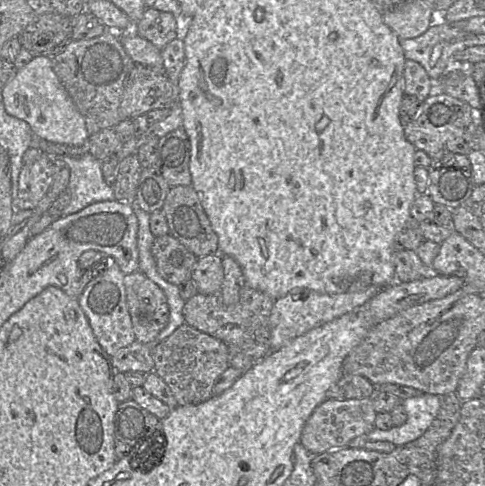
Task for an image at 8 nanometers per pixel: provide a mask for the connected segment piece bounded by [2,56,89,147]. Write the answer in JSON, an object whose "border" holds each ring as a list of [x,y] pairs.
{"border":[[[34,56],[26,66],[18,69],[15,77],[11,81],[4,84],[2,95],[6,112],[26,122],[39,138],[56,144],[86,147],[89,134],[85,120],[54,72],[52,57]]]}

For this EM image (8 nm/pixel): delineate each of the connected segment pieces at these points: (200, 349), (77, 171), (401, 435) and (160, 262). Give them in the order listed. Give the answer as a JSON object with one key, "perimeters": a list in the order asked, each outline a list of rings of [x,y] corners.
{"perimeters":[[[[186,323],[163,341],[152,345],[151,357],[153,372],[170,388],[178,406],[196,405],[214,396],[214,384],[230,362],[229,348],[224,342]]],[[[86,152],[80,157],[65,157],[65,158],[53,158],[53,159],[62,159],[63,161],[65,161],[65,163],[68,165],[70,169],[70,178],[69,178],[68,188],[67,188],[67,190],[70,193],[70,203],[63,210],[61,217],[65,217],[67,215],[76,213],[96,202],[115,200],[113,187],[109,186],[103,178],[102,161],[99,161],[98,159],[96,159],[91,153]]],[[[423,393],[420,396],[402,400],[401,405],[407,413],[406,422],[401,426],[393,426],[389,430],[374,428],[366,434],[367,441],[387,441],[398,447],[420,438],[440,410],[441,395]]],[[[170,234],[155,238],[152,255],[159,275],[165,281],[177,286],[191,279],[198,259]]]]}

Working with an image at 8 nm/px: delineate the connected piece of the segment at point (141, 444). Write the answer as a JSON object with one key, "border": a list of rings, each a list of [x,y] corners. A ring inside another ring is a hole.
{"border":[[[131,398],[118,403],[114,417],[114,451],[116,460],[137,459],[140,455],[150,455],[152,450],[156,448],[156,444],[163,443],[159,435],[160,421]]]}

